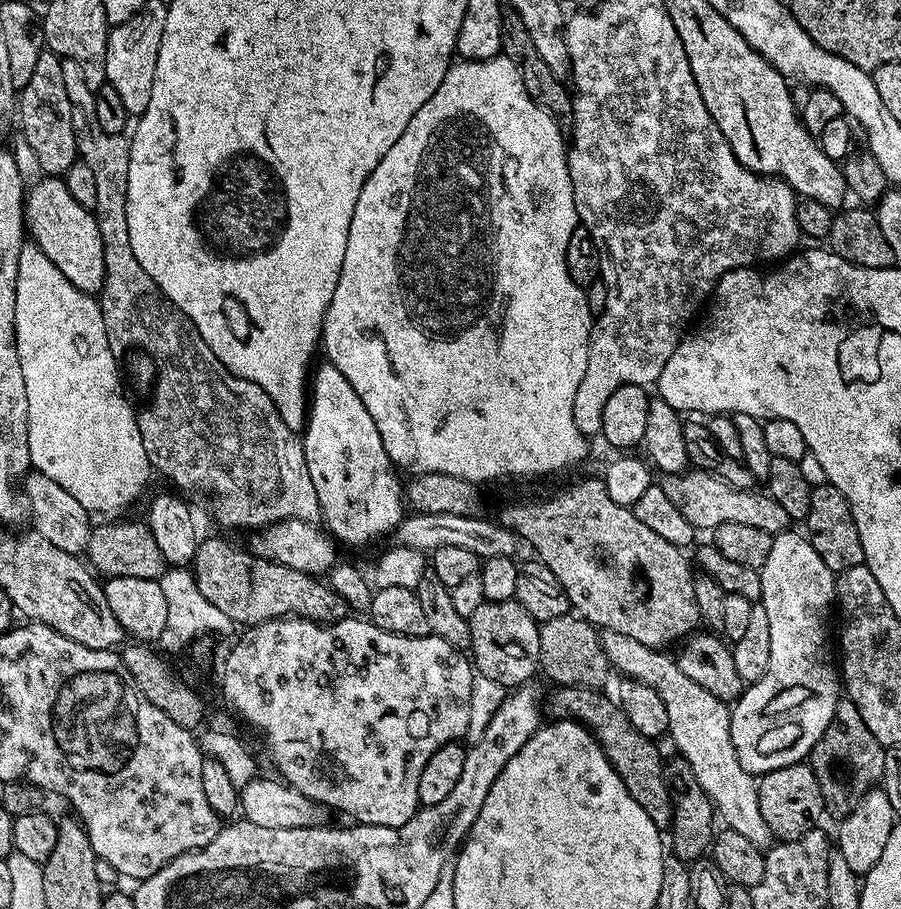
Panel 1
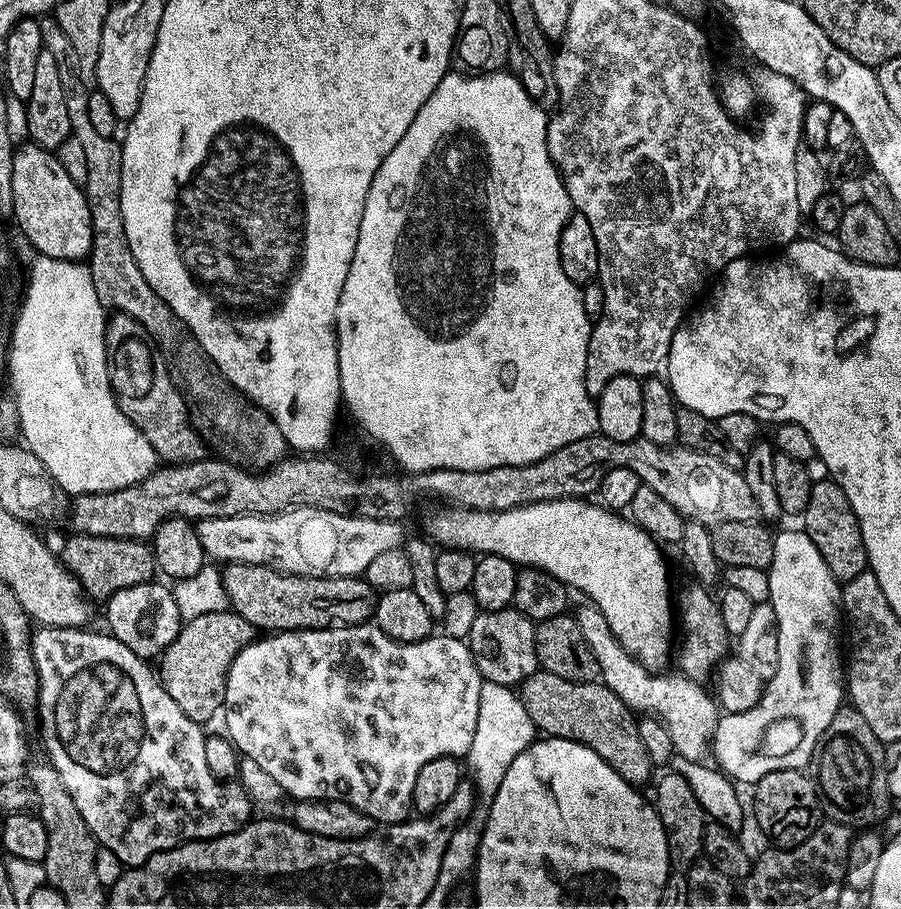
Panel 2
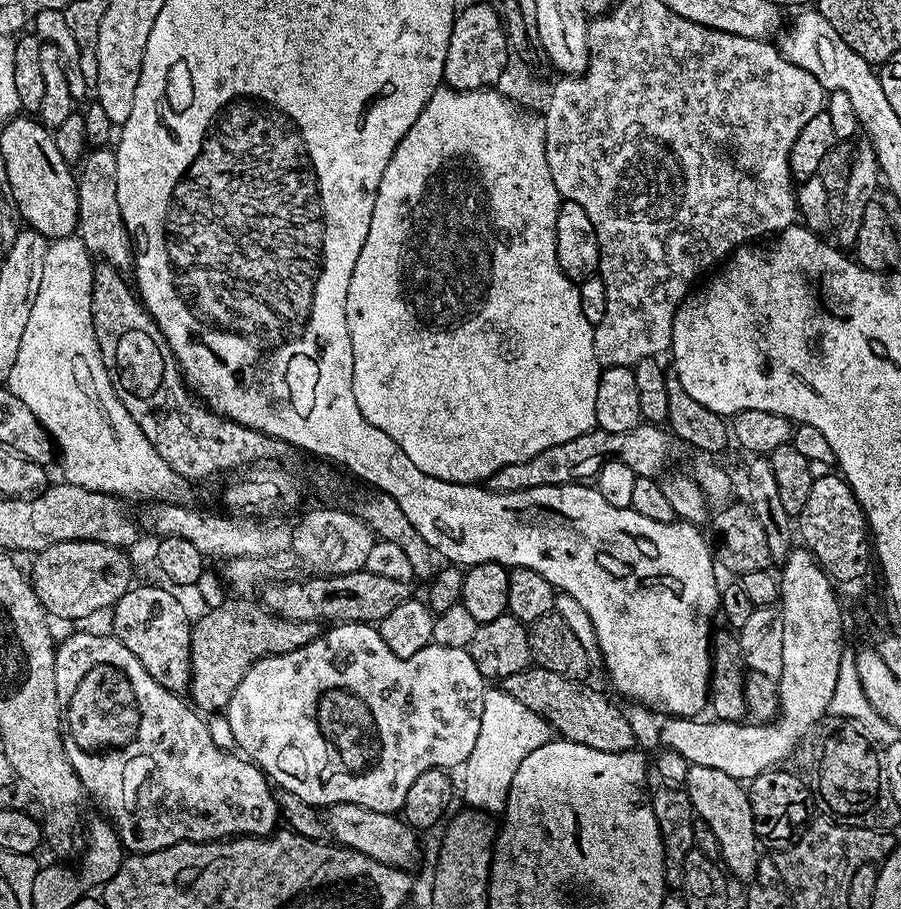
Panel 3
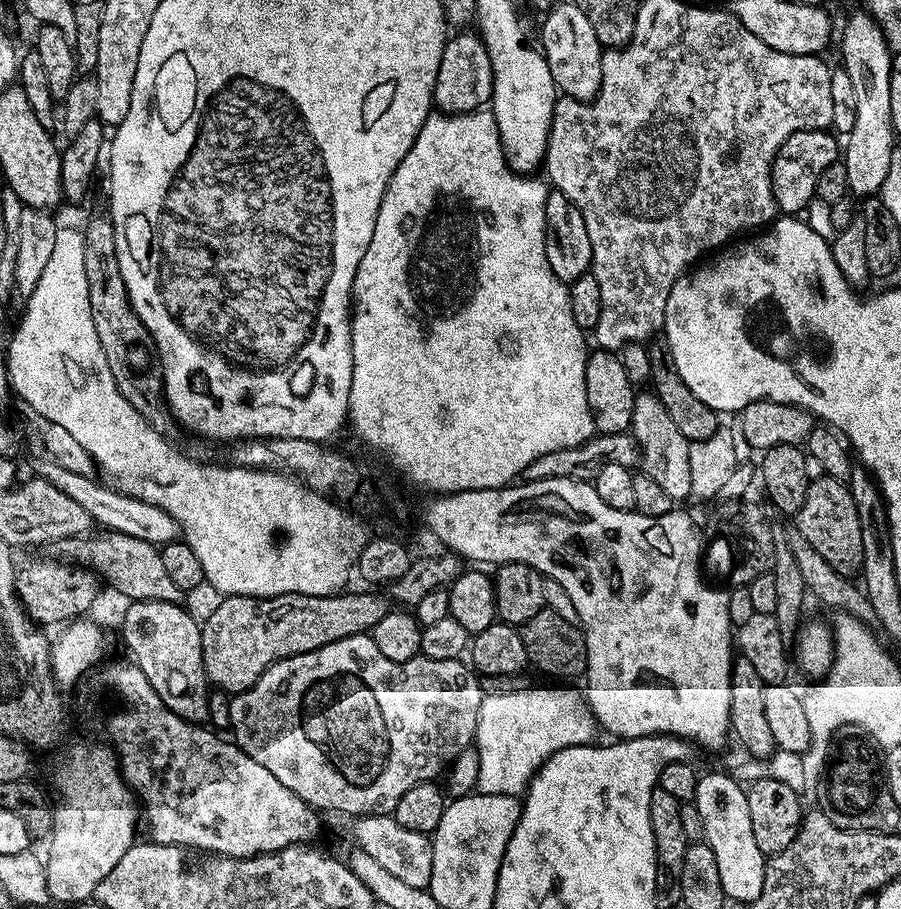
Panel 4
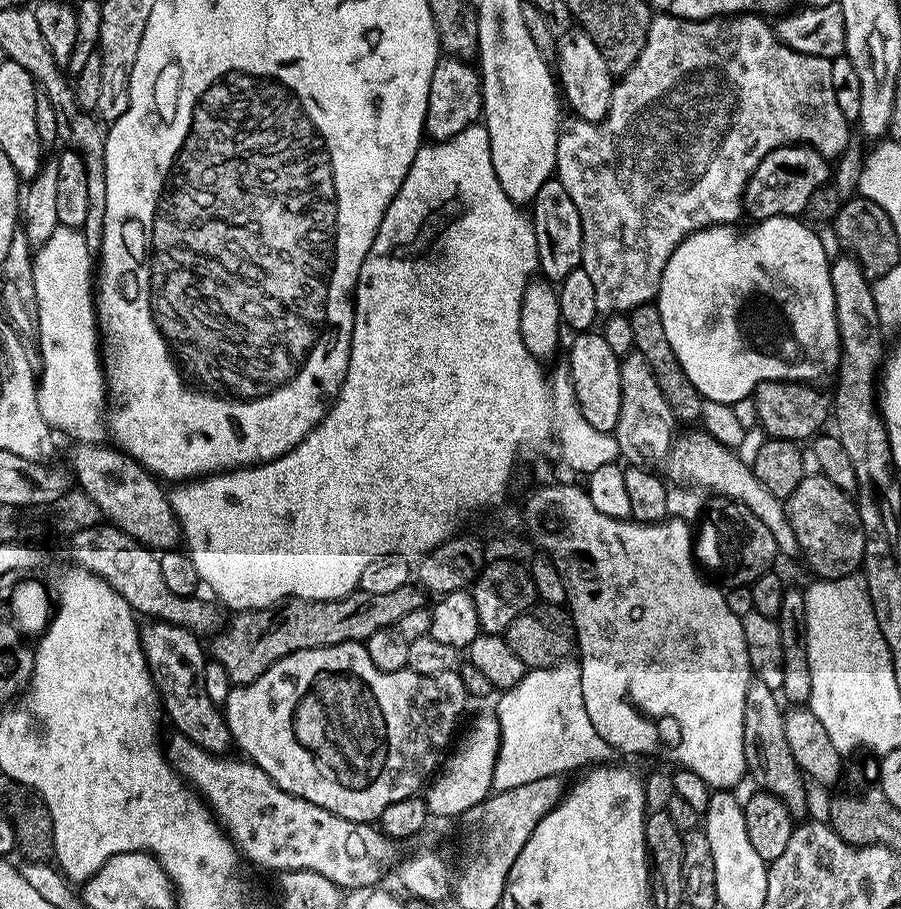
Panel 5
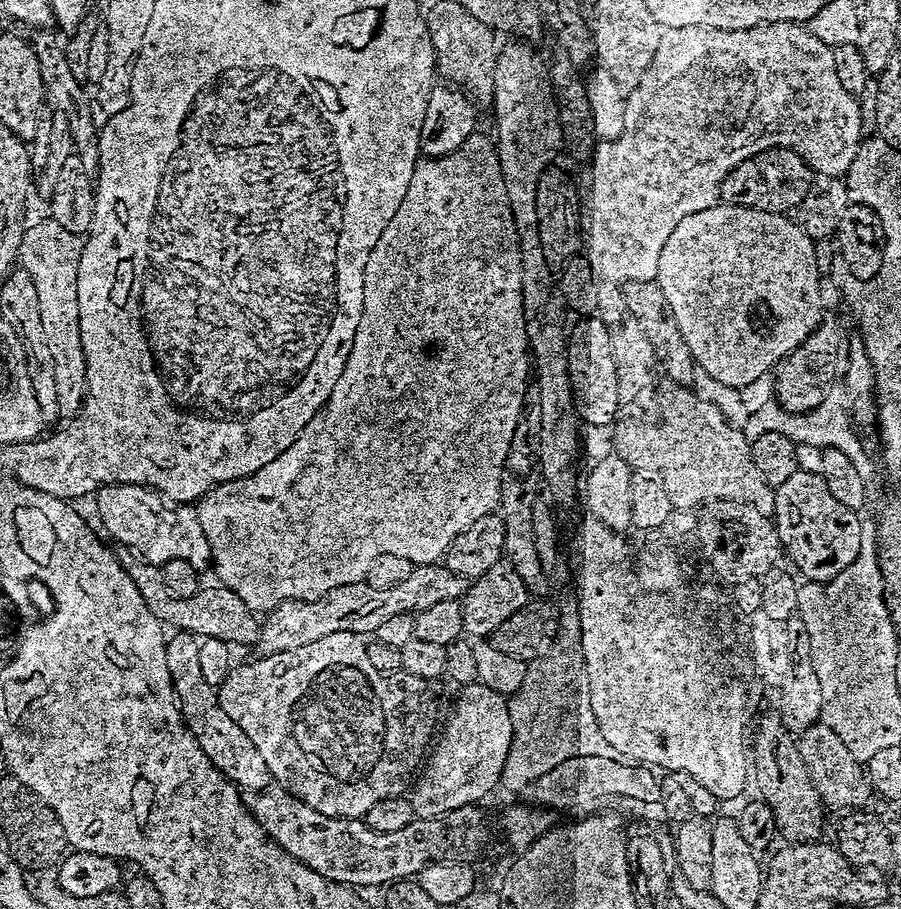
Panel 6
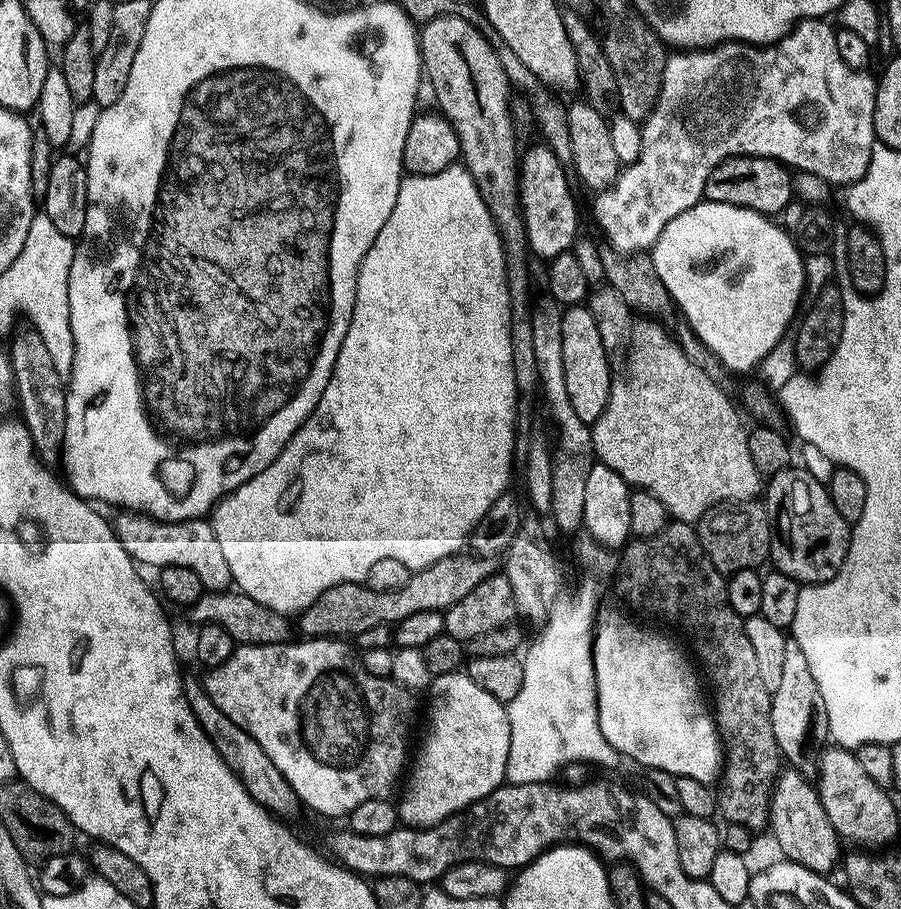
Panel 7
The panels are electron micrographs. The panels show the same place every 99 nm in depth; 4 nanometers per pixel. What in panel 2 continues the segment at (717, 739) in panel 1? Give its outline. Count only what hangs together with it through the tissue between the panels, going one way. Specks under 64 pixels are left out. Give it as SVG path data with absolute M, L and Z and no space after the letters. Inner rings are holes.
M584 602L580 609L575 610L574 617L589 654L597 662L598 676L604 685L614 690L614 694L618 694L633 713L660 720L673 739L676 754L695 761L707 761L718 719L718 705L709 689L682 674L671 676L668 670L653 670L639 664L635 656L616 641L606 618L591 603Z

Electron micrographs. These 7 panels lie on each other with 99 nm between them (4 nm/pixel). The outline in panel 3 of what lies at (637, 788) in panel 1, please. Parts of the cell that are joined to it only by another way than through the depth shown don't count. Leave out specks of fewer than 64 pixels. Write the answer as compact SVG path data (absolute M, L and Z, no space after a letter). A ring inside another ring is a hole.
M529 666L518 670L518 674L510 674L499 681L498 687L510 698L515 698L526 706L526 710L534 710L552 727L557 737L578 742L582 746L590 746L594 750L607 752L630 752L637 747L636 732L628 721L628 716L611 700L611 695L603 696L596 688L587 688L587 683L568 680L553 670Z

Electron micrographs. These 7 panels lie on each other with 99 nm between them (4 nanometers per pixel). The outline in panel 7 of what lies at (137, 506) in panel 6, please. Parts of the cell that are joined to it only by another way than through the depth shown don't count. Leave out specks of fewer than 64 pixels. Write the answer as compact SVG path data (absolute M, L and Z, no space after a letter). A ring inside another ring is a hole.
M120 510L115 514L116 538L122 542L125 556L132 557L137 565L149 564L153 570L186 566L194 570L198 578L202 578L205 589L210 592L222 592L233 587L230 566L226 566L226 558L218 546L218 537L207 519L166 522L156 520L152 516L144 516L140 512Z

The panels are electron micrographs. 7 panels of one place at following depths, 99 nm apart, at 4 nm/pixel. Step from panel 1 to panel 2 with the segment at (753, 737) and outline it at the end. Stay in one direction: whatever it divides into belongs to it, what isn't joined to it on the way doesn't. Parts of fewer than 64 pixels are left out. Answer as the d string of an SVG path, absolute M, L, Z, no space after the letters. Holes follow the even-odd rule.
M797 530L797 532L779 532L774 536L774 562L770 562L770 566L766 569L770 578L770 598L768 603L774 606L774 618L778 622L778 670L774 670L774 678L770 678L764 685L764 693L758 702L758 706L750 706L750 710L746 710L742 714L734 714L729 712L721 715L716 722L716 729L712 735L712 746L710 756L718 765L720 771L724 773L731 781L737 785L748 784L754 786L765 776L774 770L786 770L787 768L807 769L809 766L808 759L813 759L814 753L817 751L822 734L826 730L826 726L830 726L830 722L834 718L834 714L838 714L838 710L846 700L846 660L842 655L840 657L840 640L842 644L842 584L834 578L834 574L830 574L830 566L826 566L826 562L822 558L822 554L818 554L818 546L814 546L814 542L810 539L807 532Z

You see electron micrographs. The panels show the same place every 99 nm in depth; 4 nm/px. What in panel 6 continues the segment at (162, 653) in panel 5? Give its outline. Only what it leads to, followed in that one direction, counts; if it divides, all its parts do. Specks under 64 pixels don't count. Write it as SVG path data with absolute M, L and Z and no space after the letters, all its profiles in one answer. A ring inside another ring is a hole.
M176 632L167 637L166 670L170 670L170 678L176 691L176 703L180 706L180 713L190 734L194 734L198 746L202 746L202 754L206 754L206 758L210 758L210 762L214 762L214 766L220 773L237 788L248 794L259 794L265 791L270 784L266 761L262 759L262 754L258 754L258 746L254 746L254 742L250 742L250 738L246 738L242 726L238 726L238 722L234 722L234 718L230 718L230 714L226 714L226 710L222 710L217 689L205 681L198 662L200 643L201 641L189 632Z

